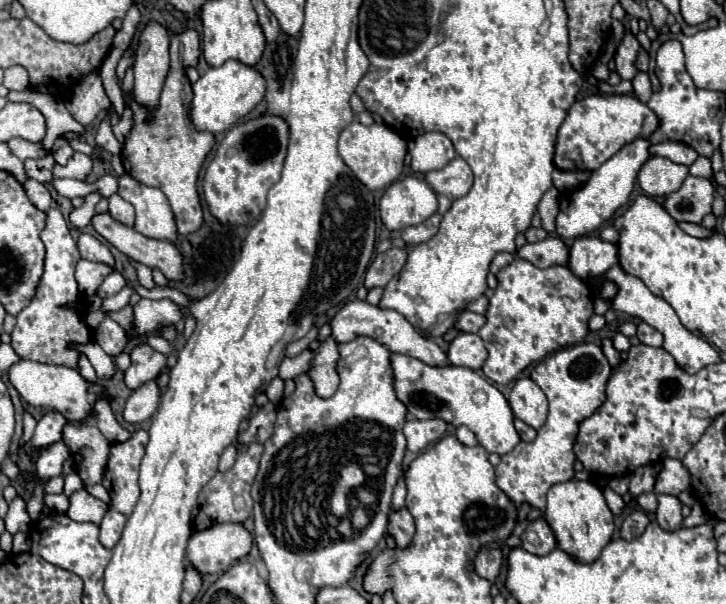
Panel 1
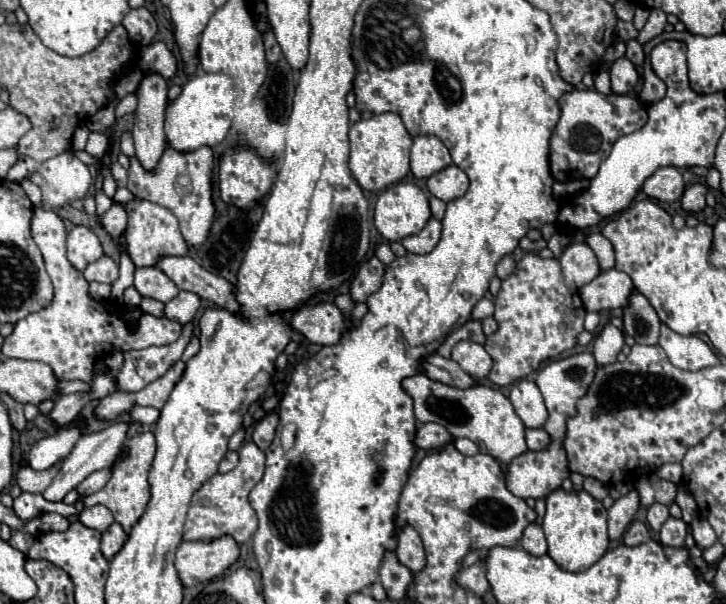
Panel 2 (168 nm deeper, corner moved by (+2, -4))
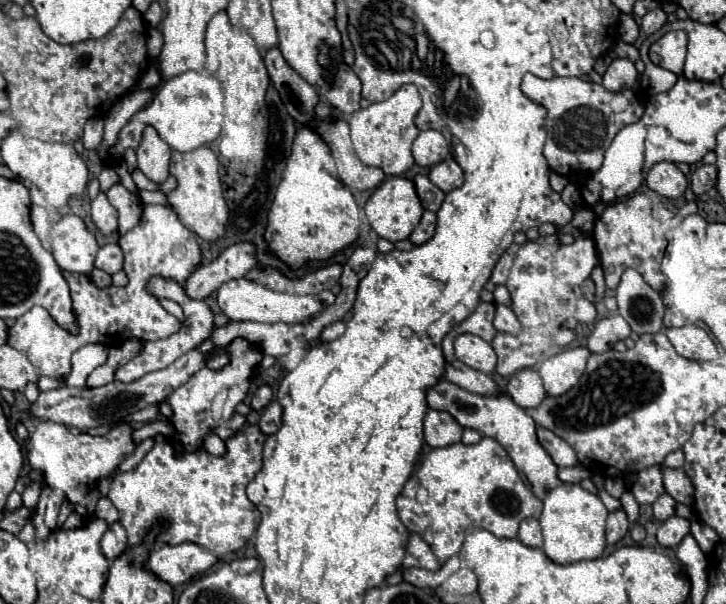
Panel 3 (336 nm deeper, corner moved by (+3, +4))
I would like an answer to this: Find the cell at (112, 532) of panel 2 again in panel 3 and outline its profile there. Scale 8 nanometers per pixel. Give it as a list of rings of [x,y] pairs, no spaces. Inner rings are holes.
[[[113,522],[101,538],[101,550],[103,550],[107,560],[115,560],[125,552],[125,548],[127,548],[125,528],[119,522]]]

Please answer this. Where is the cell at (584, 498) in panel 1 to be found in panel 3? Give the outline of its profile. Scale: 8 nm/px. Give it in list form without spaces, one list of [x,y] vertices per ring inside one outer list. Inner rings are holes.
[[[561,484],[553,488],[543,500],[539,518],[543,530],[543,550],[555,564],[571,564],[581,560],[595,560],[605,550],[605,520],[609,512],[599,496],[583,490],[579,484]]]

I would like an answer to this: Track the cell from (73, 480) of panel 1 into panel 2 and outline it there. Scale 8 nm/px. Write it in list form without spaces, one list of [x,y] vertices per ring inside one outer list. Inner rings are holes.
[[[110,468],[108,470],[98,470],[98,472],[92,472],[84,482],[78,484],[78,494],[80,496],[90,496],[94,492],[98,492],[98,488],[102,488],[102,484],[106,484],[106,480],[110,478]]]

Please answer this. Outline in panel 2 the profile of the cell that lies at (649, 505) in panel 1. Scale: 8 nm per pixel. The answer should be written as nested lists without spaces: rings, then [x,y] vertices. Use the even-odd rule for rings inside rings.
[[[652,504],[652,506],[648,506],[648,510],[646,510],[646,518],[648,518],[648,524],[652,526],[652,530],[660,530],[660,526],[668,520],[668,506],[664,506],[664,504]]]

